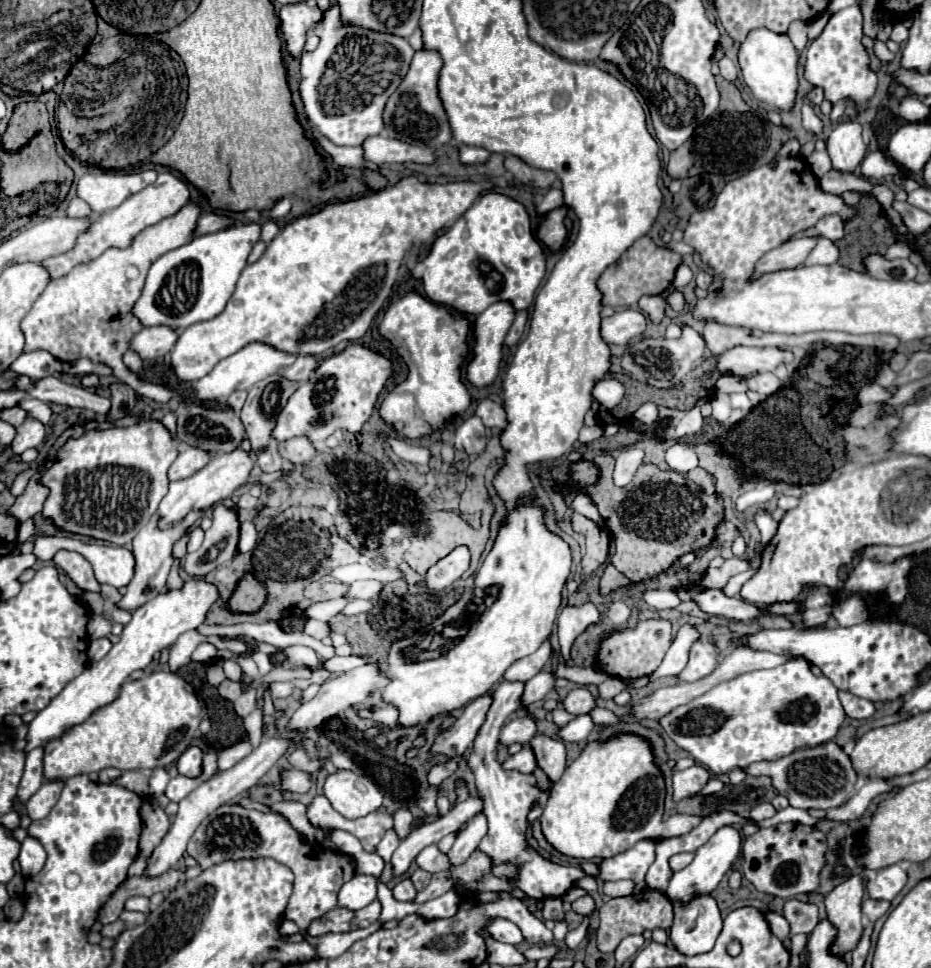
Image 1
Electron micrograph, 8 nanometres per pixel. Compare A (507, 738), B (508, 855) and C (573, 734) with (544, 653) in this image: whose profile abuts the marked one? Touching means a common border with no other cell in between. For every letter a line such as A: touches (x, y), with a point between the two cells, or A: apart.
A: apart
B: touches (514, 680)
C: apart

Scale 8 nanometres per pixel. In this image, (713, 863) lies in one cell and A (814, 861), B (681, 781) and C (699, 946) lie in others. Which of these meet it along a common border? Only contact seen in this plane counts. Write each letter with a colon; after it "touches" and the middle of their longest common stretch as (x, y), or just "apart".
A: touches (741, 847)
B: apart
C: touches (690, 898)

